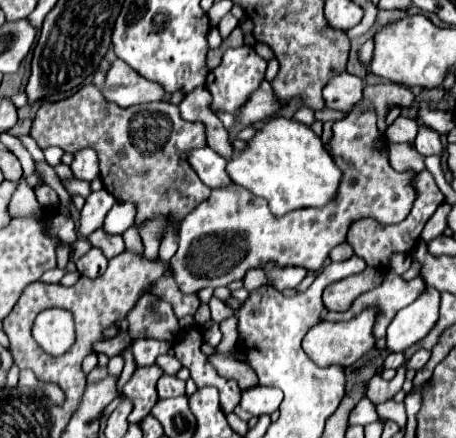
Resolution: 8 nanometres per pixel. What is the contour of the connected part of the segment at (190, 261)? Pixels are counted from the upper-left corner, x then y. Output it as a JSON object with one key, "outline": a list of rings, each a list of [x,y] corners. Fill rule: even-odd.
{"outline":[[[359,103],[339,121],[333,123],[333,139],[327,147],[339,169],[343,171],[343,183],[339,189],[339,201],[329,203],[321,209],[295,209],[283,217],[271,215],[267,201],[255,197],[245,187],[227,187],[227,191],[211,191],[209,199],[197,205],[189,215],[185,215],[179,223],[179,249],[171,259],[171,269],[175,269],[175,279],[183,293],[195,293],[205,287],[223,287],[235,279],[243,279],[247,269],[261,267],[267,259],[275,259],[277,263],[291,263],[297,267],[305,267],[307,271],[317,271],[329,259],[329,253],[335,245],[345,241],[347,229],[353,221],[363,217],[373,217],[383,225],[393,225],[403,221],[415,201],[415,191],[411,181],[415,173],[397,173],[389,167],[387,155],[383,155],[383,135],[377,131],[377,113],[375,107],[361,107]]]}

